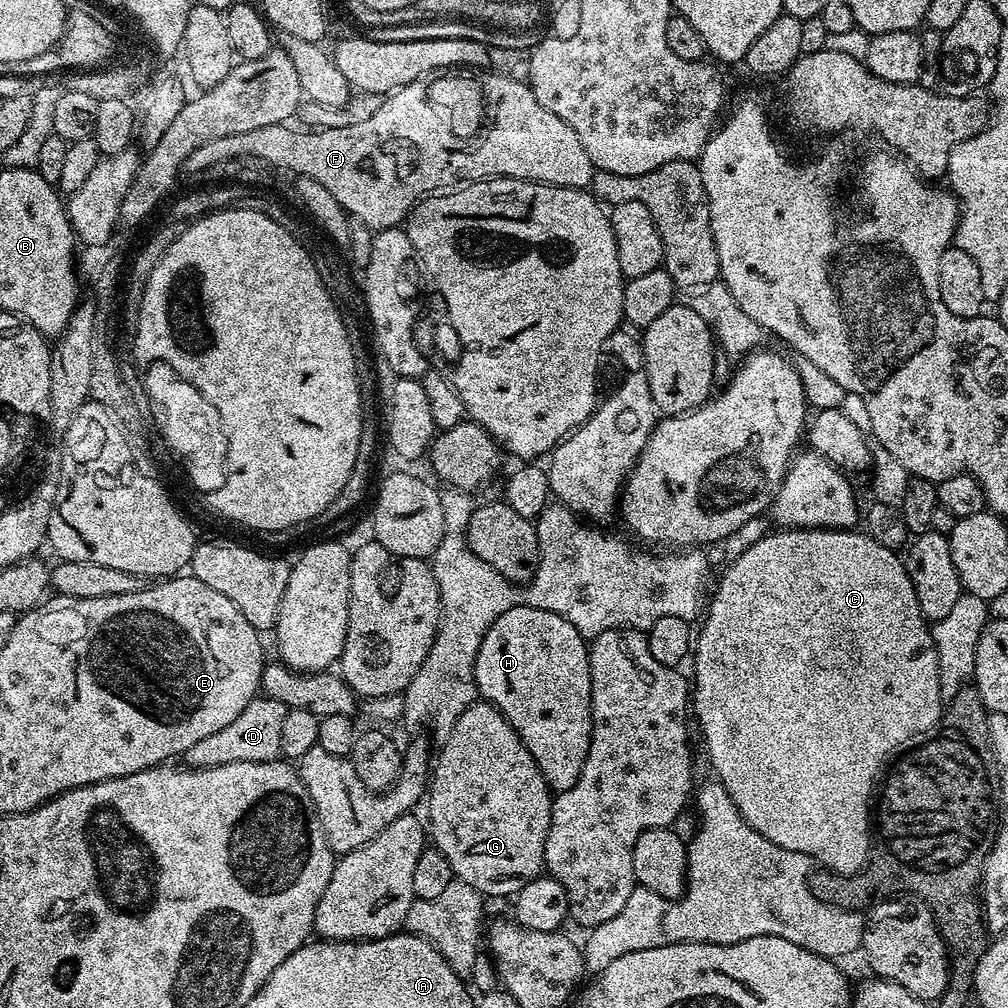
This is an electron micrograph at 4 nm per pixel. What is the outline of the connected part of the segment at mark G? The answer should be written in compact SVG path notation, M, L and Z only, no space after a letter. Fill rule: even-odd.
M477 702L469 706L458 718L458 722L448 733L448 741L439 749L440 757L435 757L434 767L430 772L430 787L426 792L430 840L439 852L450 862L455 879L468 883L474 890L488 898L508 898L525 888L531 880L541 875L544 868L544 843L548 837L548 827L552 817L553 793L544 781L536 759L528 753L528 748L520 741L520 736L508 725L508 720L498 711L494 704Z

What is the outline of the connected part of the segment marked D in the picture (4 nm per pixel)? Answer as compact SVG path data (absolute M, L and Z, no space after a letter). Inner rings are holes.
M257 698L230 722L230 726L222 726L218 734L210 734L210 738L202 738L202 742L194 742L190 750L186 750L182 757L187 767L217 768L223 764L237 764L238 762L254 762L266 764L275 761L280 756L282 746L282 721L285 720L287 708L282 702L267 698Z

